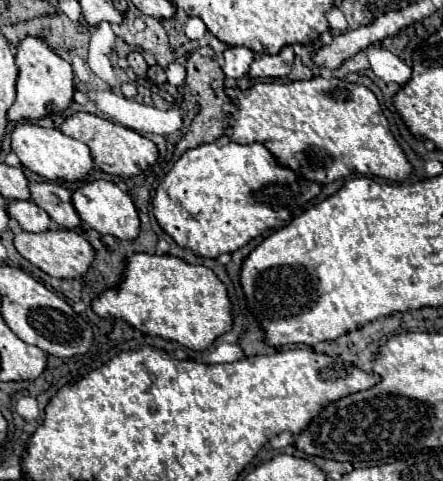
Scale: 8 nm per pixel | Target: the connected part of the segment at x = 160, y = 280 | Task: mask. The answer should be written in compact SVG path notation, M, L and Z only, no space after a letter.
M133 254L127 258L127 268L123 272L123 282L115 290L105 290L103 294L95 296L93 310L101 318L121 318L129 326L143 330L145 334L161 336L167 340L175 340L191 350L205 350L209 348L221 334L233 328L233 314L231 314L231 300L227 294L225 284L215 276L213 270L187 264L177 256L157 256L157 254Z

